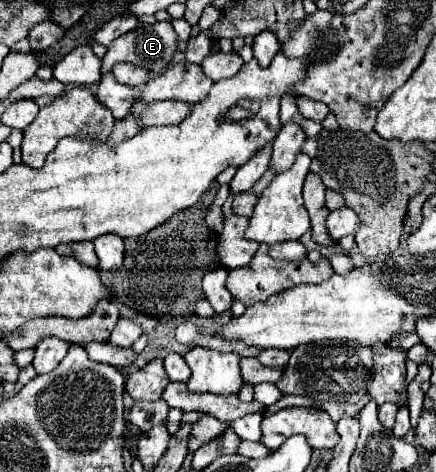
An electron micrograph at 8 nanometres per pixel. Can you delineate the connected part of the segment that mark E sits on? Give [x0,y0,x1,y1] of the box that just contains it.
[102,21,178,75]

